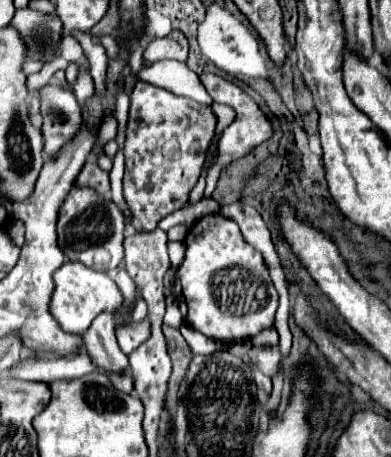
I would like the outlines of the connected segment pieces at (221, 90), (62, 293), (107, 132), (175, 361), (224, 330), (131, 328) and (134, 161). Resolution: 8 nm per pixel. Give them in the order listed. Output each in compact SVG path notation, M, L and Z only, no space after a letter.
M212 73L200 75L200 81L202 81L202 85L206 87L206 91L210 93L210 97L214 99L214 103L228 105L228 107L232 107L234 113L236 113L234 121L222 131L222 137L220 137L220 157L218 157L216 165L214 165L214 167L208 171L208 175L206 175L204 197L210 197L212 191L214 191L214 187L216 187L216 181L218 181L218 175L220 175L222 167L228 165L230 161L238 159L238 157L248 155L256 145L260 145L262 141L270 139L270 137L272 137L272 125L270 125L270 121L264 117L264 113L258 109L258 105L250 99L250 95L248 95L246 91L242 91L238 85L226 81L226 79L220 77L220 75L212 75Z
M64 263L60 271L56 271L56 295L52 295L52 315L56 315L56 321L64 331L72 331L82 335L90 323L100 313L114 313L122 307L124 297L116 283L102 271L92 271L80 263Z
M106 117L104 123L102 123L102 127L100 127L100 135L98 135L98 141L96 141L92 153L98 157L104 151L104 145L108 141L116 139L116 135L118 135L118 121L114 117Z
M164 325L164 335L168 341L168 355L172 359L172 375L168 379L168 393L166 393L166 401L168 401L168 413L174 417L176 411L176 393L178 393L178 385L184 377L184 369L188 369L188 363L192 359L190 347L184 341L184 337L180 335L178 329L172 329L168 325Z
M220 213L198 219L190 227L184 245L186 255L174 283L174 297L184 323L216 341L252 339L274 325L278 293L268 267L262 255L244 241L232 219Z
M144 317L142 321L136 321L132 325L126 325L126 327L120 327L116 329L116 339L118 339L118 345L120 349L130 355L140 343L144 343L146 339L150 337L150 321L148 317Z
M146 81L136 83L124 141L124 199L132 211L132 227L136 231L156 229L166 215L186 205L188 193L200 177L214 129L216 115L210 107Z

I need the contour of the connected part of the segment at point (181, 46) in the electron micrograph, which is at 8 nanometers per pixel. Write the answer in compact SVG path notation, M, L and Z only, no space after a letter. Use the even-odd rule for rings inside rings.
M174 29L168 37L156 39L152 43L148 43L148 47L144 49L142 57L146 61L150 61L150 63L162 61L162 59L186 61L186 57L188 57L188 41L186 41L186 37L178 29Z

